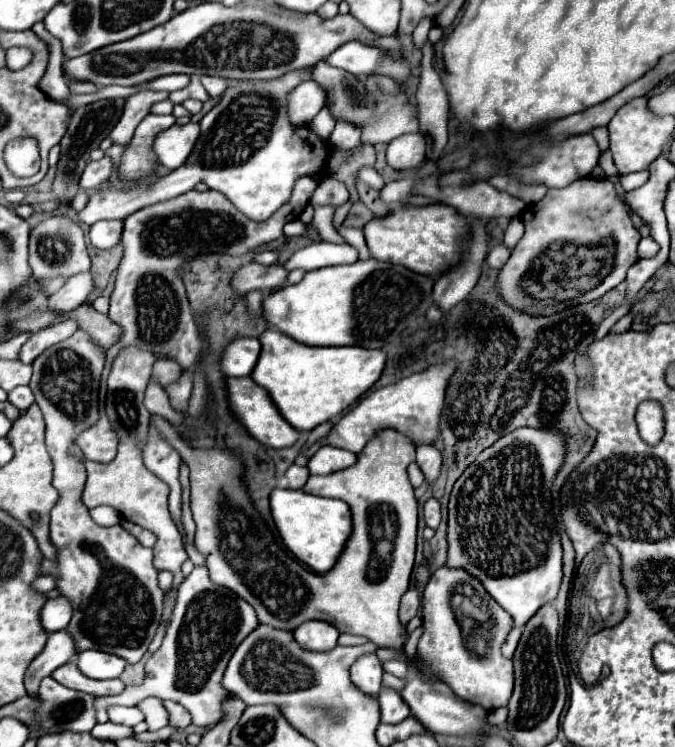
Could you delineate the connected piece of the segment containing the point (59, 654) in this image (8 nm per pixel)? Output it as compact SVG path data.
M67 630L49 634L43 654L39 654L39 658L35 658L35 662L31 662L31 666L27 668L27 678L25 678L27 694L37 696L41 680L51 676L53 670L57 670L59 666L69 662L75 654L77 654L77 646Z

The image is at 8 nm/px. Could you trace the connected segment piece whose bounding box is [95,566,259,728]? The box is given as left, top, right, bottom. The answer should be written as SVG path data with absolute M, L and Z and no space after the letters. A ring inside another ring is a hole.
M195 566L177 590L177 604L161 648L145 664L145 682L141 686L129 686L117 696L95 698L97 722L109 720L109 706L137 706L143 698L155 696L159 700L173 700L185 706L191 712L195 726L213 728L225 716L223 702L231 698L231 692L221 684L223 672L235 652L235 646L239 646L239 642L257 624L253 606L235 592L213 584L205 566Z

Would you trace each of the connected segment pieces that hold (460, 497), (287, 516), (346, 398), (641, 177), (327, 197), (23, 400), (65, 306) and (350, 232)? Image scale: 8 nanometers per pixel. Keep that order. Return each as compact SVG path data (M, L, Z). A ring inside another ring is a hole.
M521 426L515 432L501 436L493 446L485 448L475 458L475 462L467 466L467 470L455 482L453 492L451 492L451 500L449 500L449 556L447 556L447 566L463 566L463 570L471 570L471 574L475 574L475 578L479 578L483 582L483 586L495 598L495 602L513 616L515 626L523 626L543 604L555 600L557 592L559 592L559 584L561 584L561 578L563 578L563 572L561 572L563 548L561 548L561 538L559 538L559 532L557 532L557 522L555 522L555 518L551 514L551 486L553 486L553 480L555 480L557 472L561 470L561 466L565 462L565 454L567 454L567 436L561 430Z
M275 488L271 492L271 512L275 526L285 542L285 546L309 568L319 574L329 572L337 558L341 556L349 536L351 536L351 510L349 504L335 498L321 498L305 494L303 490L283 490Z
M265 330L259 340L263 350L251 378L269 390L283 418L297 430L313 430L347 410L379 380L387 358L383 350L361 346L307 346L277 330Z
M643 170L643 172L631 172L631 174L623 174L621 176L621 186L629 192L629 190L635 190L639 186L643 186L649 178L649 172Z
M327 176L319 182L313 198L311 198L311 204L333 204L333 206L339 206L343 204L345 200L349 198L349 192L345 188L343 182Z
M19 386L9 392L9 402L15 404L19 410L27 410L33 404L33 392L29 386Z
M89 272L77 274L75 278L69 278L65 282L65 286L47 300L47 310L51 310L53 314L69 312L75 306L83 304L89 298L91 290L93 290L93 278L91 278L91 274Z
M343 223L336 226L337 232L345 239L348 244L351 244L352 246L357 248L358 257L360 260L366 260L367 258L369 258L370 252L367 247L363 231L355 231L362 229L343 226L345 226Z

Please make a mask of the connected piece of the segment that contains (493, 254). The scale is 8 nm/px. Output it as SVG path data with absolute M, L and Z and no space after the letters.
M501 242L501 244L497 244L497 246L493 246L493 248L489 250L487 264L489 264L491 268L499 270L499 268L505 266L505 262L509 260L509 256L511 256L511 248L507 248L507 246Z

